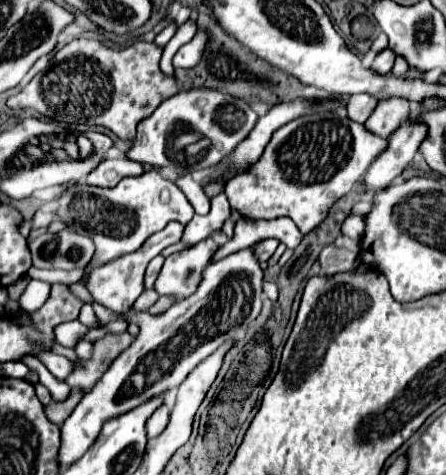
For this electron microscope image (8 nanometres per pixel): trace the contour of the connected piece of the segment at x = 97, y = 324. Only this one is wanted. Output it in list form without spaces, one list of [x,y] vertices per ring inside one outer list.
[[[86,304],[84,308],[82,308],[82,312],[80,312],[80,318],[78,318],[84,326],[88,326],[88,328],[102,328],[102,322],[94,316],[94,312],[92,312],[92,306],[90,304]]]

